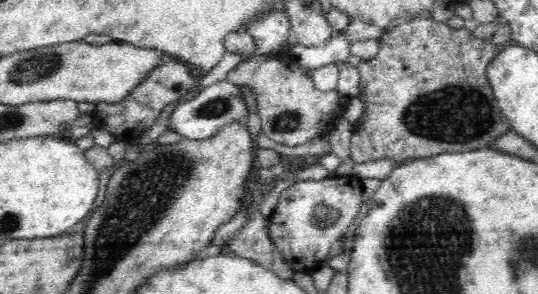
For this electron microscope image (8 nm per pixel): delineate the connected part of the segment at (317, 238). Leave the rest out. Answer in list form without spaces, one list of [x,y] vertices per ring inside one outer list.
[[[357,174],[343,176],[333,176],[320,180],[307,180],[296,182],[296,184],[284,189],[279,196],[277,206],[270,215],[270,222],[268,223],[269,236],[275,242],[275,246],[279,248],[283,259],[291,266],[291,269],[299,273],[310,273],[313,269],[327,263],[329,260],[329,253],[335,241],[339,241],[349,225],[355,221],[362,201],[363,187],[361,186],[361,179]]]

